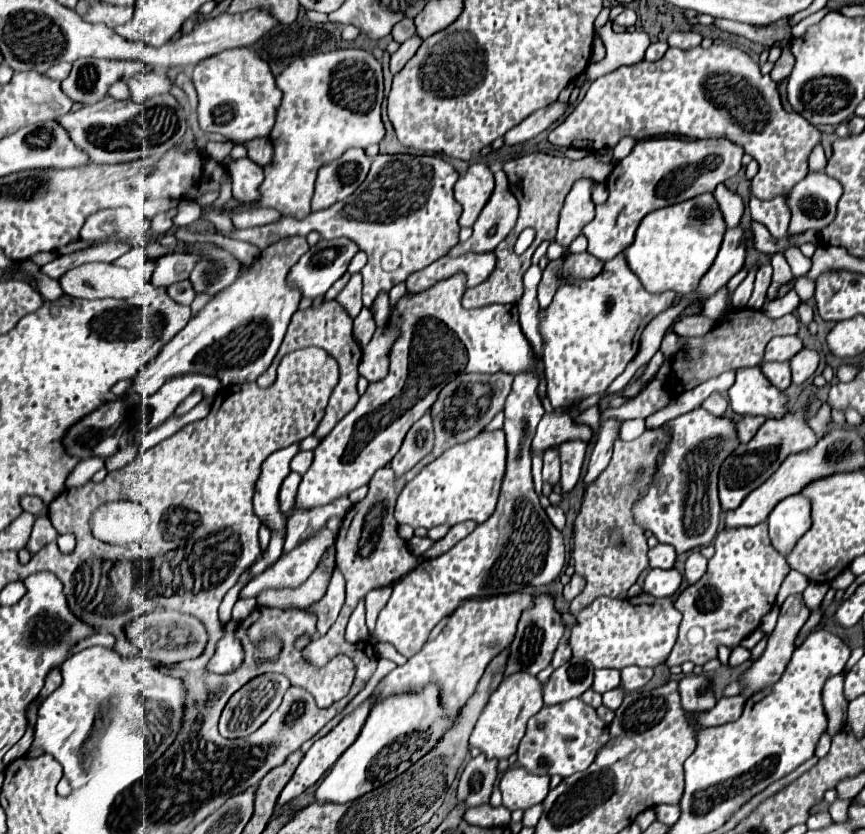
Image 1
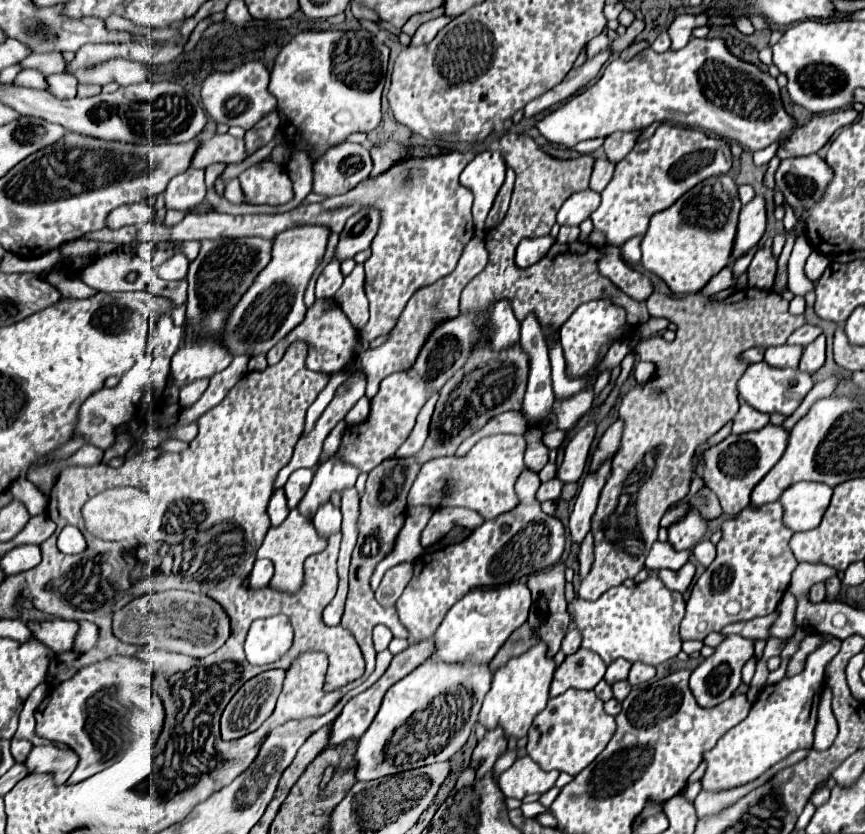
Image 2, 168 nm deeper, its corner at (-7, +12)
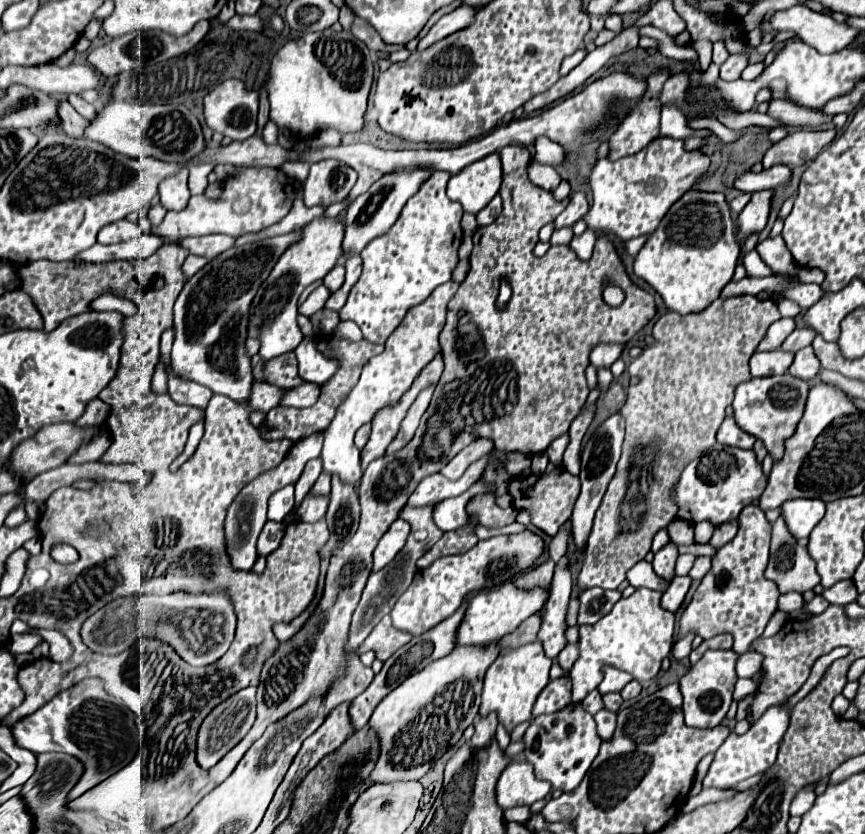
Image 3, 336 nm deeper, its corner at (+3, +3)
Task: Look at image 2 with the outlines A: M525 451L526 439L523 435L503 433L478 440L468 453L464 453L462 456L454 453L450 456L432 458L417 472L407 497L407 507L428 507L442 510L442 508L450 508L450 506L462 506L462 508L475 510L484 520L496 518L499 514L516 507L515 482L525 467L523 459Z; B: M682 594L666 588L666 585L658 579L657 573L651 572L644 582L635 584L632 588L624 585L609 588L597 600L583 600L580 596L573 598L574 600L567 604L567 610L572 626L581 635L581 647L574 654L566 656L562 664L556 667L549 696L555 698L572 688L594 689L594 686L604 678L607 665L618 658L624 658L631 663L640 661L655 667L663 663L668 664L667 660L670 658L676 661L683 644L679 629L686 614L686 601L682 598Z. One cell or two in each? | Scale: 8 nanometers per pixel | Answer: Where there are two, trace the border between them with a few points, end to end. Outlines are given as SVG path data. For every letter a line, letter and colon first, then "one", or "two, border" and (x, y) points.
A: one
B: two, border (581, 647), (591, 649), (607, 664)

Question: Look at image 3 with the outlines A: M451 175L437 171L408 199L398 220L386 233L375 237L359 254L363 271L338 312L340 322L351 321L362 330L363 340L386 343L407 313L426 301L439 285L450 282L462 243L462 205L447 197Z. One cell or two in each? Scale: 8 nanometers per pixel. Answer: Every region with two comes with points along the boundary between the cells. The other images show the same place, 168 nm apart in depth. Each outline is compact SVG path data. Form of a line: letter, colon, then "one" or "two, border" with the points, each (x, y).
A: one

